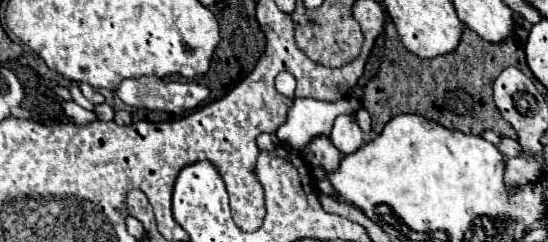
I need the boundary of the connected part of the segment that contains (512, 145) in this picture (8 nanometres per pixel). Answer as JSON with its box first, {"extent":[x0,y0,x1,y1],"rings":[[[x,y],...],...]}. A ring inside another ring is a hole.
{"extent":[497,137,519,157],"rings":[[[501,137],[497,143],[497,149],[505,155],[505,157],[515,157],[519,153],[519,143],[515,139],[509,137]]]}

